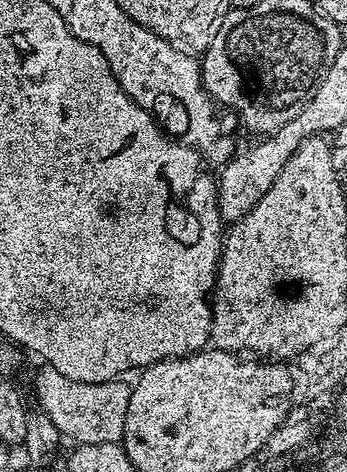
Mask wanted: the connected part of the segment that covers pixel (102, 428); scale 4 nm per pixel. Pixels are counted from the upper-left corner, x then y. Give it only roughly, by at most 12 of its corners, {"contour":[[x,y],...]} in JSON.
{"contour":[[44,365],[43,418],[81,443],[120,443],[132,387]]}

